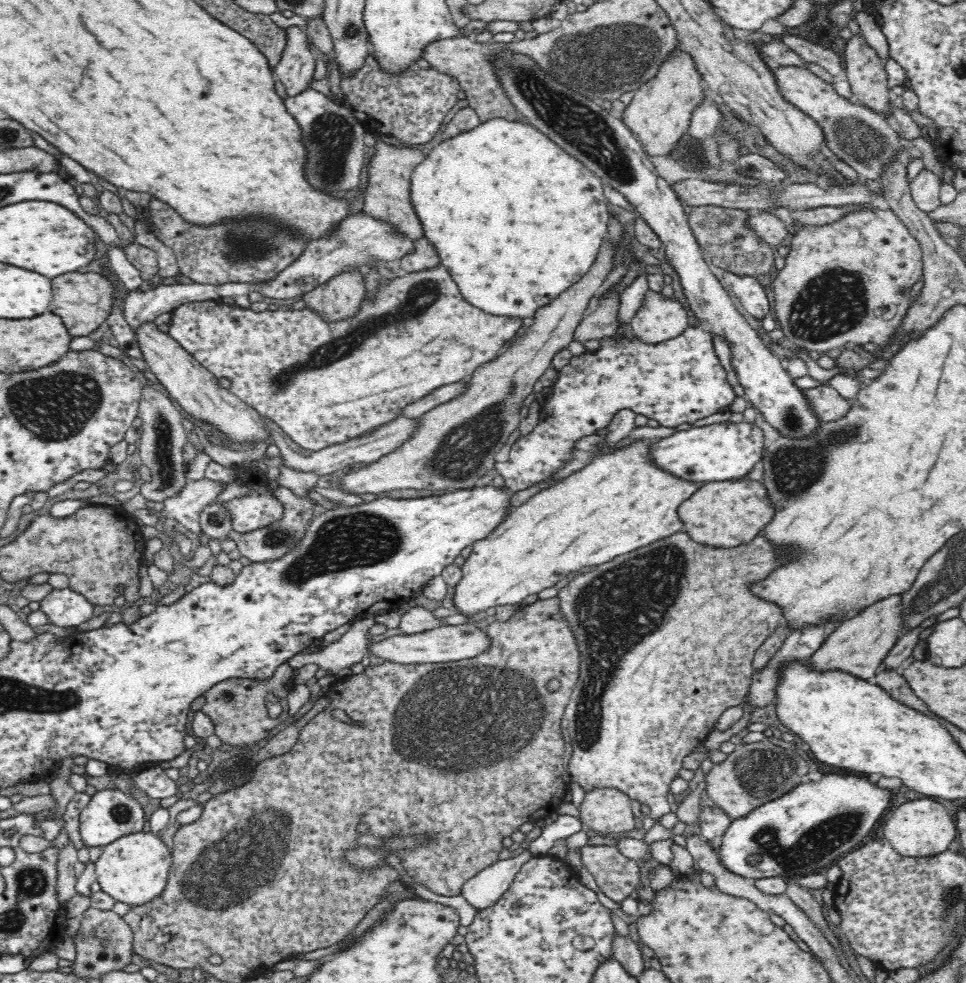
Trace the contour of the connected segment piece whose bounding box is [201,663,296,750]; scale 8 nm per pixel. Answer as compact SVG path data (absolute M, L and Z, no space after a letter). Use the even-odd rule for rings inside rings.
M281 664L272 676L272 680L256 685L247 678L231 678L217 682L212 688L202 693L204 704L201 711L211 720L214 732L223 745L238 750L252 743L262 744L273 735L274 728L288 718L288 694L296 685L293 680L294 669L288 664ZM274 691L281 704L281 713L272 717L268 713L266 693Z

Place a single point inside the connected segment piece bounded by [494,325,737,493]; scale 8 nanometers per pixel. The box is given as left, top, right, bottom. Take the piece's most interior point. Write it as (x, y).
(680, 380)

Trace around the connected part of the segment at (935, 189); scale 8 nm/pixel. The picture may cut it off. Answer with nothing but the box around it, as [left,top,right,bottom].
[909,167,942,214]

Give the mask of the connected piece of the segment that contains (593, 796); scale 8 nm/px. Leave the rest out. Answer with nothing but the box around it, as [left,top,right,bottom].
[579,787,636,836]

